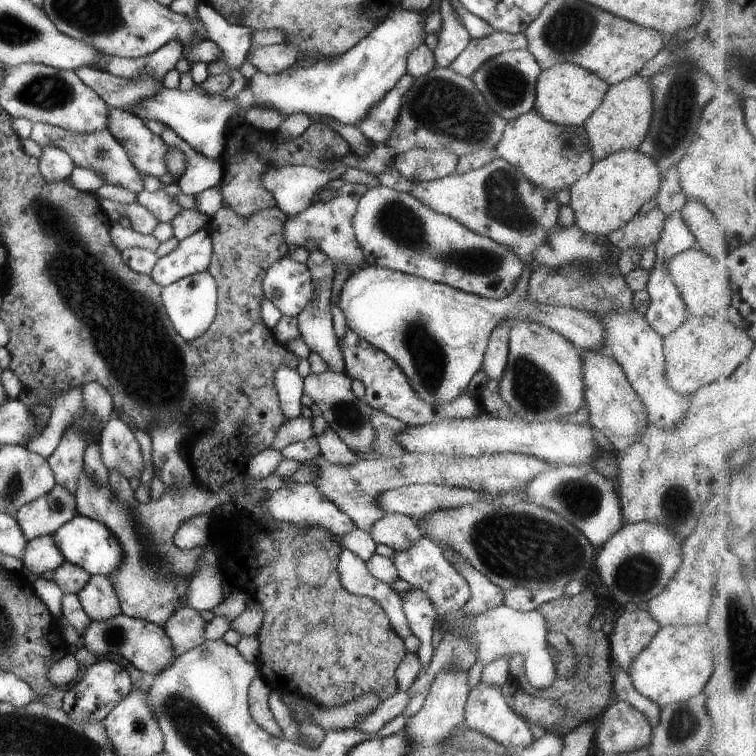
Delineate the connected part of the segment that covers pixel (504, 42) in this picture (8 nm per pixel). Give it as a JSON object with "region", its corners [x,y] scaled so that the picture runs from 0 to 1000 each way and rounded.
{"region":[[[665,41],[649,42],[639,50],[623,50],[620,58],[607,69],[607,71],[591,85],[594,93],[602,98],[622,103],[623,98],[642,82],[664,69],[675,66],[694,66],[697,63],[697,50],[693,42],[673,45]]]}

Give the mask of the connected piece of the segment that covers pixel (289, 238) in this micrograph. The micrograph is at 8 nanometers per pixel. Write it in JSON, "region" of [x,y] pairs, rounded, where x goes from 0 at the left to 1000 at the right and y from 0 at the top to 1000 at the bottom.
{"region":[[[452,242],[440,254],[438,265],[422,267],[417,262],[409,275],[403,275],[401,280],[377,290],[377,294],[372,298],[374,320],[381,327],[394,327],[399,325],[401,320],[409,315],[409,317],[414,317],[419,323],[421,329],[426,331],[433,341],[438,343],[440,352],[459,349],[464,360],[480,354],[487,348],[483,347],[480,331],[475,328],[475,323],[470,317],[464,290],[467,288],[467,283],[470,283],[470,275],[472,275],[472,265],[475,265],[476,259],[480,259],[480,254],[484,251],[485,246],[483,243]]]}

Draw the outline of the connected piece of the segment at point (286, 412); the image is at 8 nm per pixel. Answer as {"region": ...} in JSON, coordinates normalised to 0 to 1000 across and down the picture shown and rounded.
{"region":[[[369,484],[361,492],[361,505],[368,521],[369,542],[377,554],[390,553],[403,545],[396,533],[399,522],[399,500],[392,489],[382,484]]]}

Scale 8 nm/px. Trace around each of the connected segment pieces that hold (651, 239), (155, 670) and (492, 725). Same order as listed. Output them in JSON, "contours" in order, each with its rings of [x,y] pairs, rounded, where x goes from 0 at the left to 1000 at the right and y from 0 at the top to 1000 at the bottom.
{"contours":[[[[866,272],[858,280],[843,280],[827,296],[800,312],[820,332],[829,328],[847,332],[862,321],[868,323],[880,288],[881,284]]],[[[163,812],[147,815],[139,820],[119,821],[106,843],[106,852],[123,868],[136,868],[139,865],[152,865],[168,873],[184,889],[192,889],[205,894],[210,892],[210,886],[221,884],[221,878],[226,878],[229,873],[229,860],[226,860],[226,849],[216,829],[193,820],[171,817]]],[[[634,899],[619,915],[612,937],[616,950],[614,959],[616,962],[631,964],[631,968],[642,971],[644,976],[655,979],[657,984],[661,984],[671,992],[687,995],[705,980],[702,966],[700,966],[694,954],[688,947],[684,947],[671,929],[668,929],[663,918],[663,909],[660,907],[644,907],[644,905],[639,905]]]]}

